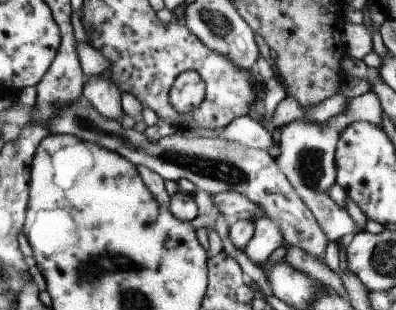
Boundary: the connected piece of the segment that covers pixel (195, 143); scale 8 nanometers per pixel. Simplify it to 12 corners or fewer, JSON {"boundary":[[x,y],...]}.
{"boundary":[[87,98],[59,108],[71,134],[186,178],[245,194],[290,247],[325,262],[330,241],[276,157],[217,136],[151,140]]}

